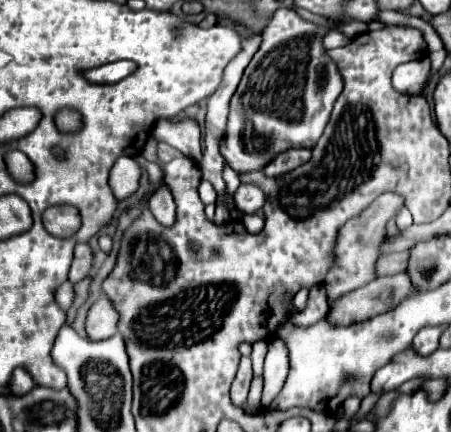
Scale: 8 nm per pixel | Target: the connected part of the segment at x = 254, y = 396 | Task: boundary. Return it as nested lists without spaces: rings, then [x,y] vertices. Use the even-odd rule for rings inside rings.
[[[254,376],[250,392],[248,392],[248,404],[254,408],[254,412],[258,412],[260,408],[260,396],[262,396],[262,376]]]

